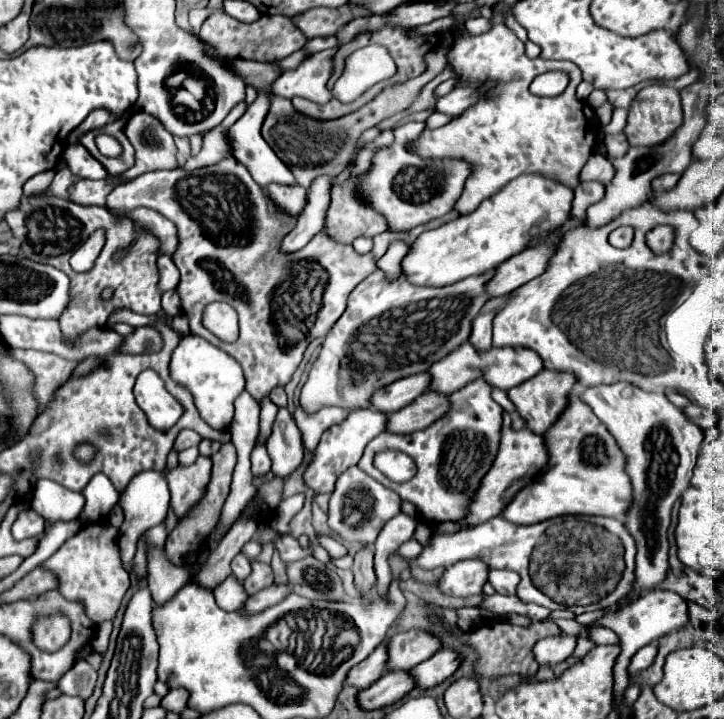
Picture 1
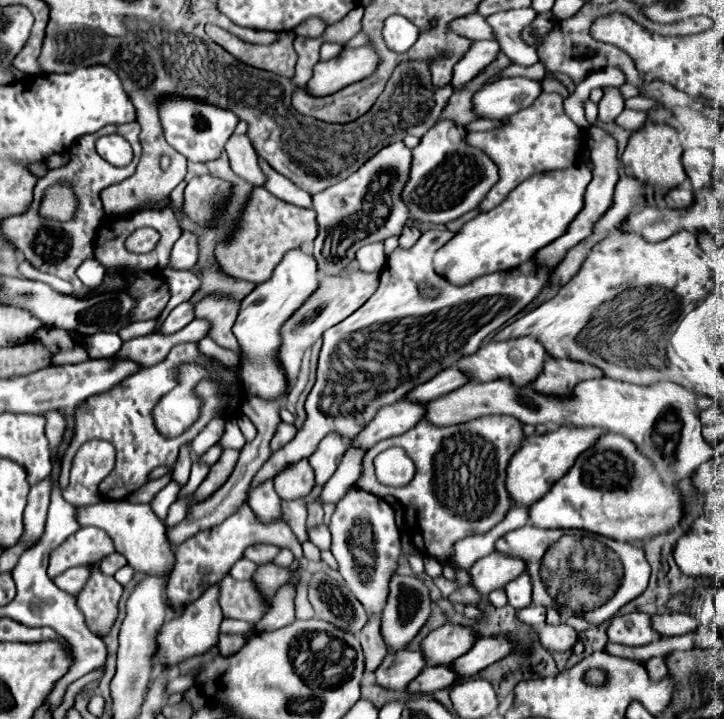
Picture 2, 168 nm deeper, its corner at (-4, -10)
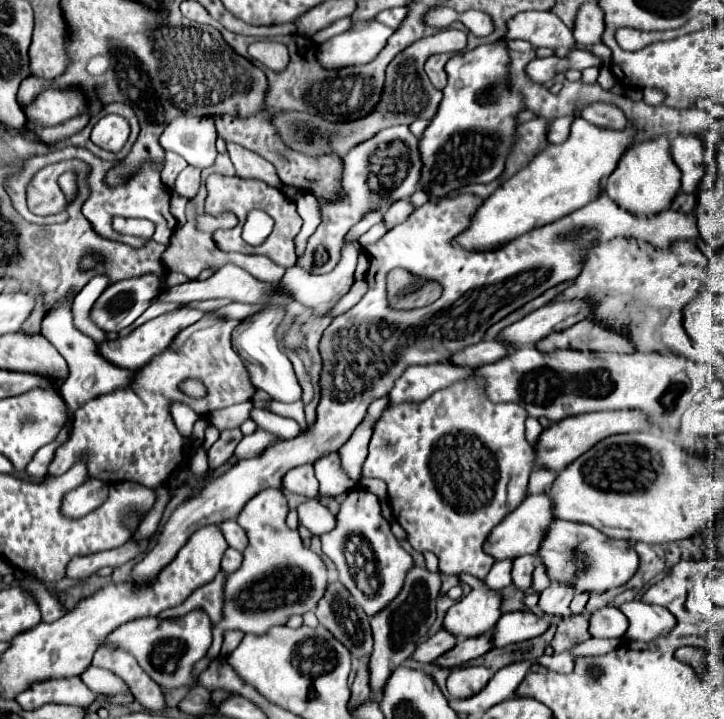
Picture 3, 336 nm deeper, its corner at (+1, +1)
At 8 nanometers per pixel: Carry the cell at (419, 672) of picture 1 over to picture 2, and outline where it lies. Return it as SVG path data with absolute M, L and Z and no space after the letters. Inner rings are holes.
M489 636L489 638L481 638L475 642L475 646L463 654L461 658L457 658L453 664L453 668L459 672L461 678L473 676L477 672L481 672L483 668L495 664L497 660L505 658L507 654L511 654L515 648L515 644L505 636Z

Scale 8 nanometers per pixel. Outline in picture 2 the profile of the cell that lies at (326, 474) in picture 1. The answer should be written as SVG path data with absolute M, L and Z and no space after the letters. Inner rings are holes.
M399 400L395 404L389 404L387 408L381 408L377 416L369 422L369 426L349 442L349 446L361 446L371 448L379 440L399 436L407 430L411 430L423 416L425 416L427 404L415 404L413 400Z

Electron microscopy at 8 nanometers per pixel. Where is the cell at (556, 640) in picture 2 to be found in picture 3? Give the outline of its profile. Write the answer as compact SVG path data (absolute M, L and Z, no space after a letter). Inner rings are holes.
M550 583L550 587L546 591L540 593L540 603L538 603L538 611L552 617L554 623L570 619L572 611L570 611L570 601L574 597L574 589L566 587L566 585L558 585L558 583Z

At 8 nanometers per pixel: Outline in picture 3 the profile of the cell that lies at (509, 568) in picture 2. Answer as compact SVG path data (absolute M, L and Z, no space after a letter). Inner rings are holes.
M548 493L526 497L526 501L522 501L522 505L518 505L518 509L514 509L514 513L506 515L504 521L492 529L492 533L488 535L488 539L484 543L484 551L488 555L492 555L496 561L516 559L516 557L522 557L528 553L536 553L536 549L542 541L542 533L546 531L546 523L550 523L552 519L554 519L554 515L552 515L552 505L548 499Z

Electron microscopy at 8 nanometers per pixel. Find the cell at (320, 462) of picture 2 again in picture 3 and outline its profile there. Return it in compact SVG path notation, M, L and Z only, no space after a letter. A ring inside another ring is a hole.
M328 453L326 457L316 459L314 471L316 471L316 479L320 483L322 497L336 497L354 487L354 483L340 469L340 459L336 453Z

